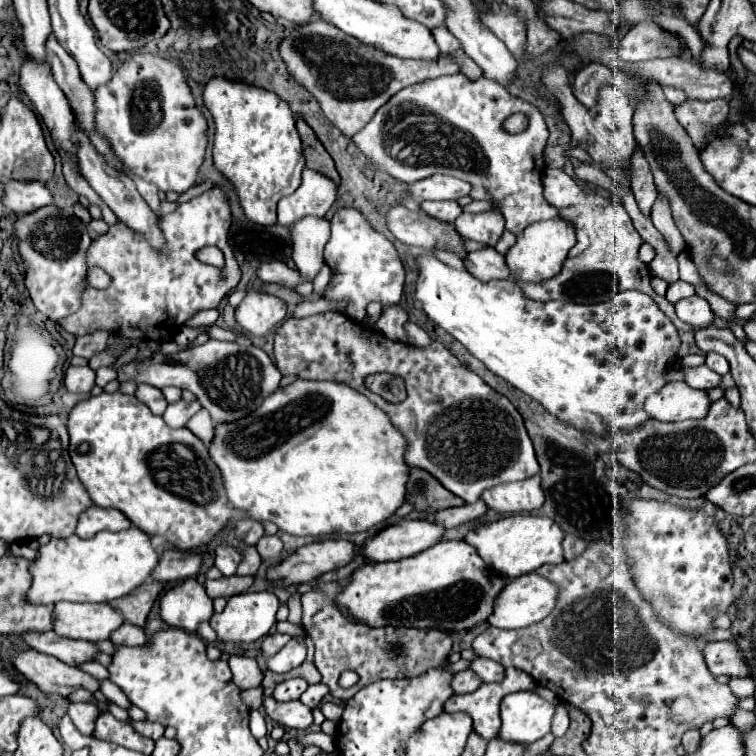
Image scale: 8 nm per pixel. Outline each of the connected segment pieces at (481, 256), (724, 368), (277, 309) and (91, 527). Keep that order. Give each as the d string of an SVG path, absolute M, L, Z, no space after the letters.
M482 248L466 254L464 266L472 276L482 282L488 282L492 278L508 278L508 266L504 262L504 256L498 254L494 248Z
M706 354L706 366L710 370L714 370L716 374L728 374L730 372L730 366L728 366L728 360L724 360L720 354Z
M248 290L240 306L236 308L236 322L254 338L264 338L270 334L280 322L284 322L288 314L286 302L268 294L254 294Z
M92 506L92 508L88 508L86 512L80 514L78 526L76 526L76 536L92 538L100 530L118 532L118 530L130 528L130 524L132 522L128 522L128 518L120 510L116 510L116 508Z

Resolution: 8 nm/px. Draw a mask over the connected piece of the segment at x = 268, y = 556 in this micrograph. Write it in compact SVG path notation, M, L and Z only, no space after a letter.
M262 536L260 542L256 544L256 550L262 560L274 560L274 558L280 558L284 544L278 536Z

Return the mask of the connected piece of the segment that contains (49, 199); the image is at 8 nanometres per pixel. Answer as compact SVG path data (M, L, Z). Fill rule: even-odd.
M6 182L4 206L20 216L32 214L38 208L54 204L52 192L44 186L44 182Z

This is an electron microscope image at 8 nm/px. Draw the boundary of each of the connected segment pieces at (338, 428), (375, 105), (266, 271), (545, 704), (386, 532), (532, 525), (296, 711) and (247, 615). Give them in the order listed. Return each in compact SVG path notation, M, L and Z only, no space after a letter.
M296 380L290 386L280 386L248 416L216 424L208 452L222 474L228 504L254 520L274 522L280 532L292 536L370 530L404 504L404 486L408 482L404 438L364 394L338 382Z
M312 18L310 22L296 26L296 34L298 44L290 44L288 38L282 38L278 54L284 60L290 76L316 98L324 116L346 138L352 138L356 132L360 132L378 112L378 108L382 108L402 88L460 72L460 64L452 56L440 56L436 60L404 60L380 52L374 46L362 44L360 40L346 36L342 30L320 18Z
M276 260L262 264L256 274L262 282L274 282L274 284L280 284L286 288L294 288L302 282L298 270L292 270L284 262L276 262Z
M536 692L508 694L500 706L500 738L532 744L550 732L554 714L556 704L544 700Z
M400 520L366 540L364 554L372 562L394 562L428 550L440 542L444 534L444 526L436 526L428 520Z
M536 514L506 516L496 522L480 524L478 528L470 530L464 540L478 550L480 558L484 558L484 562L488 562L488 566L492 566L496 574L508 580L530 574L544 564L564 562L564 552L562 552L564 530L560 528L558 522L546 516L536 516Z
M264 698L264 710L270 718L274 718L284 728L306 730L312 724L312 710L304 706L300 700L294 702L278 702L274 698Z
M244 592L244 594L236 594L228 600L224 612L214 614L210 620L210 626L216 630L216 634L220 636L222 642L256 642L262 636L266 636L270 632L270 628L276 624L276 610L278 610L280 602L276 598L274 592Z

